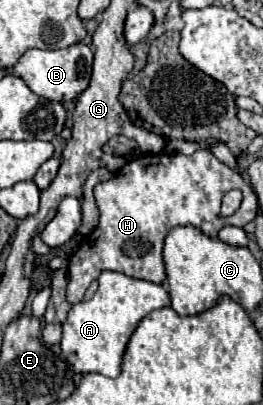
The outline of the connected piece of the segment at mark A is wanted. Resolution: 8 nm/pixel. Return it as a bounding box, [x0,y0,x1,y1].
[61,270,171,378]

